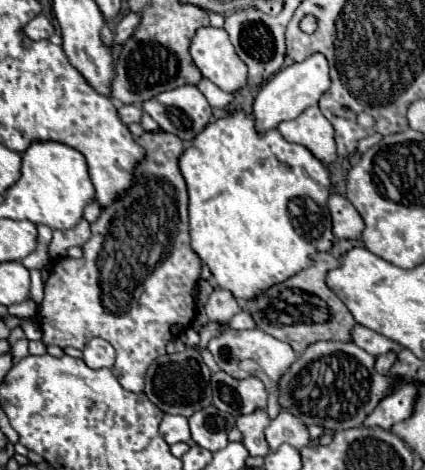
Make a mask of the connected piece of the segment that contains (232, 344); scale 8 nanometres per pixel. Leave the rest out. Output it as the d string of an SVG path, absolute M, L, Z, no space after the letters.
M227 329L219 337L209 341L209 351L213 353L219 369L229 373L231 377L235 377L235 379L243 379L243 377L249 377L249 375L259 377L269 391L269 417L271 419L277 417L277 413L279 413L277 381L289 369L289 365L295 361L295 351L287 343L283 343L283 341L263 333L259 329L247 329L247 331Z

